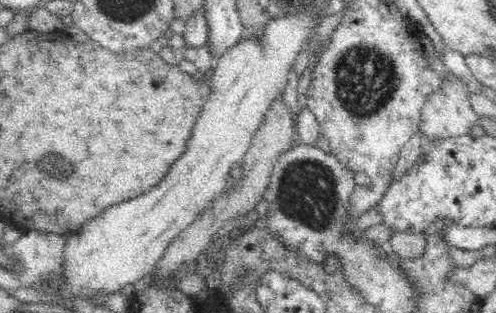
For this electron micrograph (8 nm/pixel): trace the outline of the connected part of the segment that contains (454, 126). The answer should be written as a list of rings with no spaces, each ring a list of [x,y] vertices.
[[[452,72],[443,78],[439,92],[433,92],[425,101],[418,130],[424,134],[425,142],[435,142],[431,148],[449,138],[470,134],[471,128],[478,124],[479,117],[472,109],[469,97],[473,94],[468,86]]]

